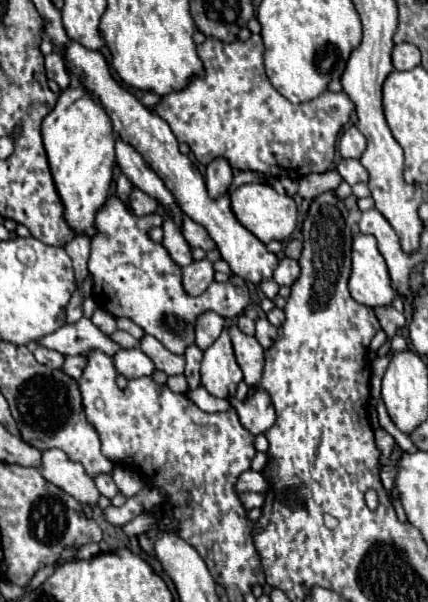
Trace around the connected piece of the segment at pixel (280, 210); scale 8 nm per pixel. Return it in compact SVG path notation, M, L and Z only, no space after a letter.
M250 183L250 185L242 185L236 191L230 193L232 197L232 211L236 215L236 219L248 229L252 231L262 243L270 243L272 239L284 241L292 235L292 231L296 229L296 203L292 197L288 195L280 195L276 193L270 185L266 183Z

